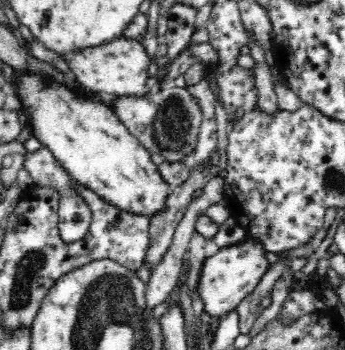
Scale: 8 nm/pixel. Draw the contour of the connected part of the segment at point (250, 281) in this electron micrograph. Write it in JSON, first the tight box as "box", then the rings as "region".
{"box":[197,238,269,317],"region":[[[246,238],[236,244],[219,248],[216,254],[203,261],[197,283],[197,293],[207,315],[221,317],[233,311],[245,297],[255,291],[269,269],[269,250],[265,248],[265,242],[261,238]]]}

